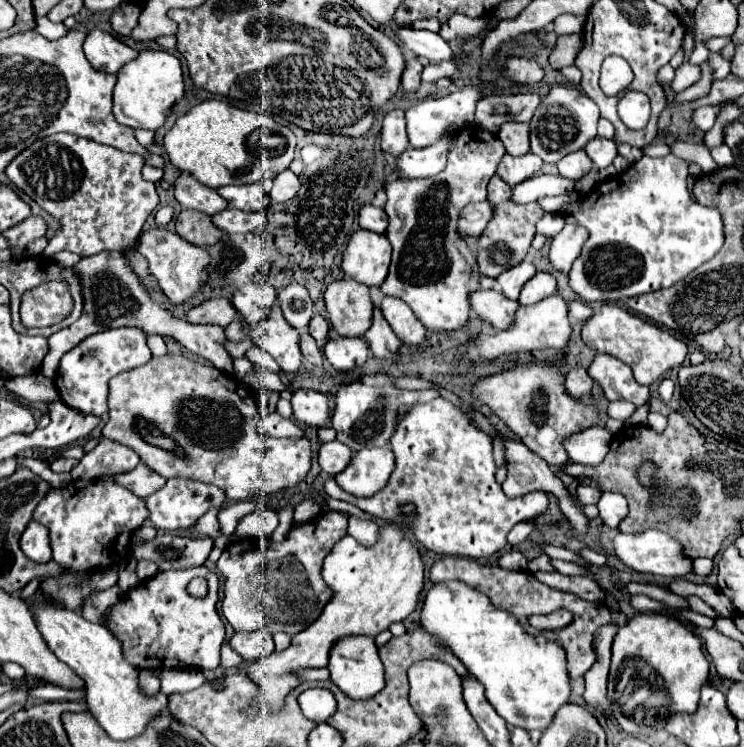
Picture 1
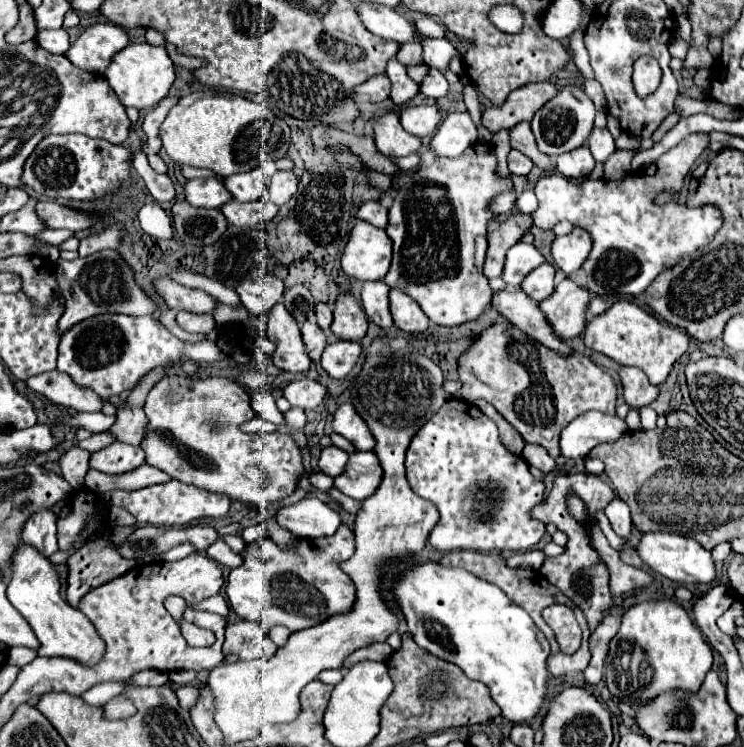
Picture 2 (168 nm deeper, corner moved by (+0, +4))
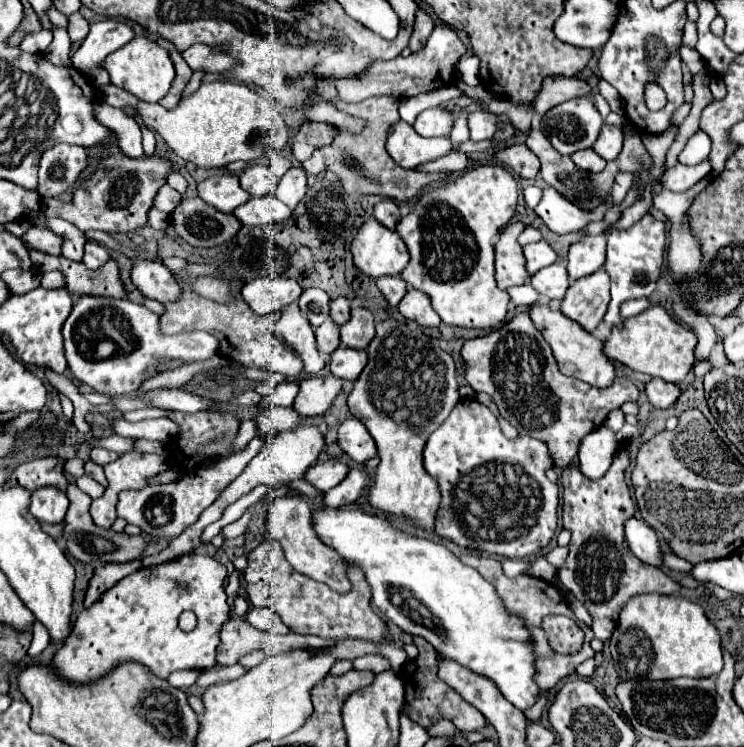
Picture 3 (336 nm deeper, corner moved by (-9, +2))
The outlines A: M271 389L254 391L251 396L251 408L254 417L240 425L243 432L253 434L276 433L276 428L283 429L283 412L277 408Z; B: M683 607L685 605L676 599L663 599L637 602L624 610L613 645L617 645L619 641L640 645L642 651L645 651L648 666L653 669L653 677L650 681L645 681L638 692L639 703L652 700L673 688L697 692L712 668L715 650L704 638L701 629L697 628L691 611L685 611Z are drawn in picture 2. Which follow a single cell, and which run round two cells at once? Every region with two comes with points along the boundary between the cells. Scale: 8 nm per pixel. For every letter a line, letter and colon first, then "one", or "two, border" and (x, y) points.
A: two, border (254, 414), (260, 414), (277, 426)
B: one

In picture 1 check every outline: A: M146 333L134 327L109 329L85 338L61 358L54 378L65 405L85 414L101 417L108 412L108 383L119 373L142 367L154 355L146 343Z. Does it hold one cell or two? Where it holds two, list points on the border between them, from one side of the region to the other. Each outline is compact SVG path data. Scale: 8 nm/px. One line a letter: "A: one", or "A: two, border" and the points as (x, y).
A: one

